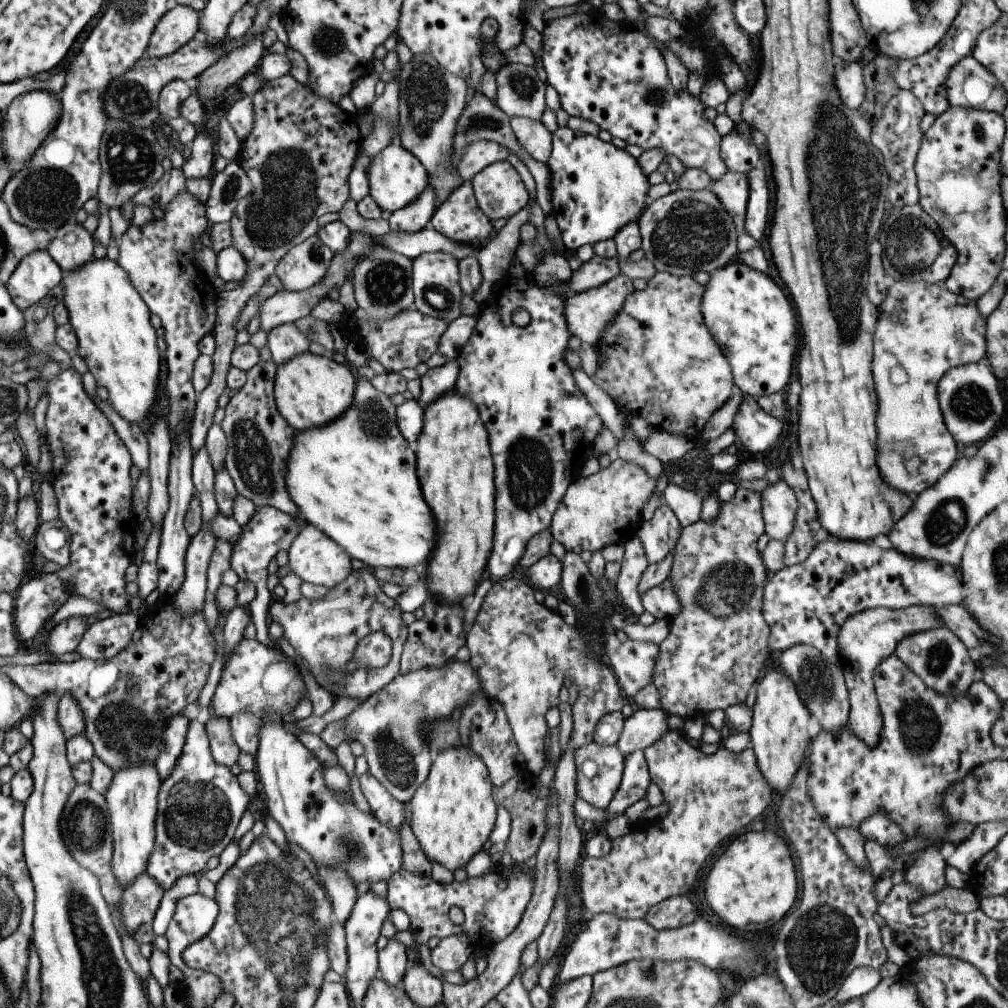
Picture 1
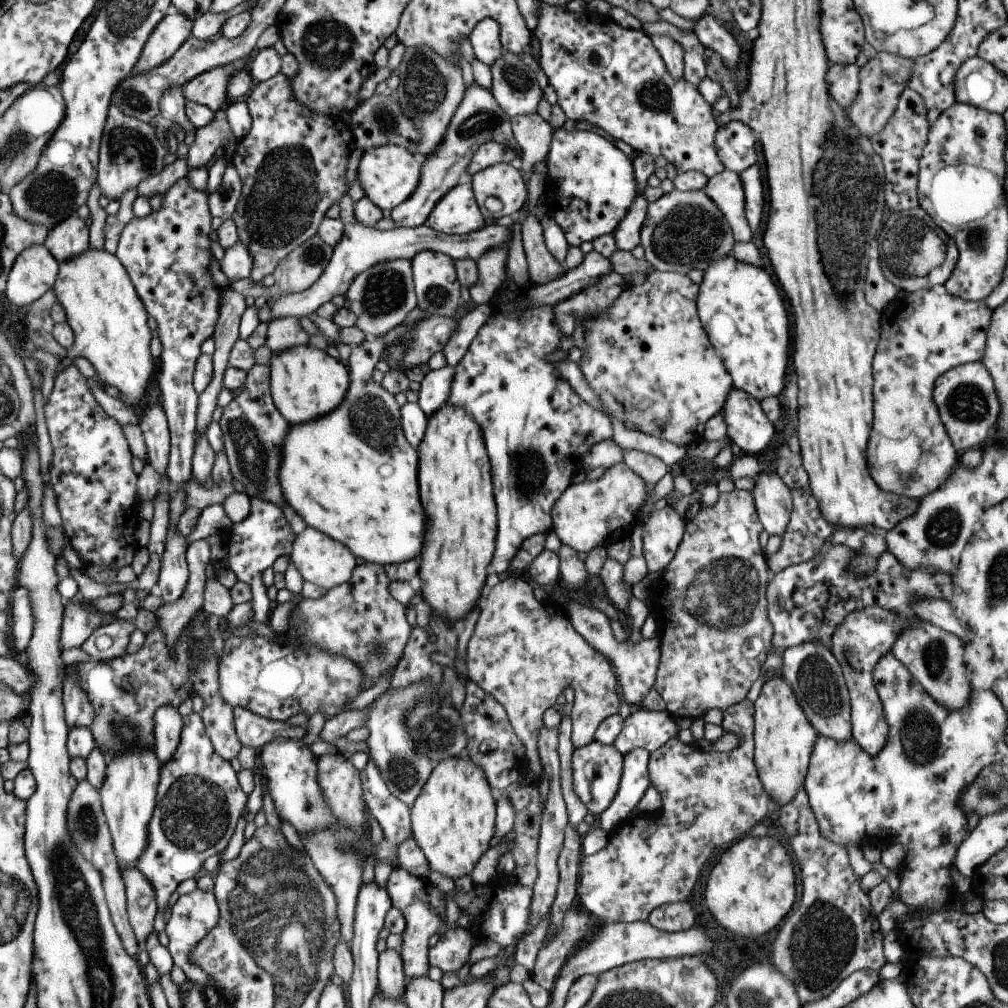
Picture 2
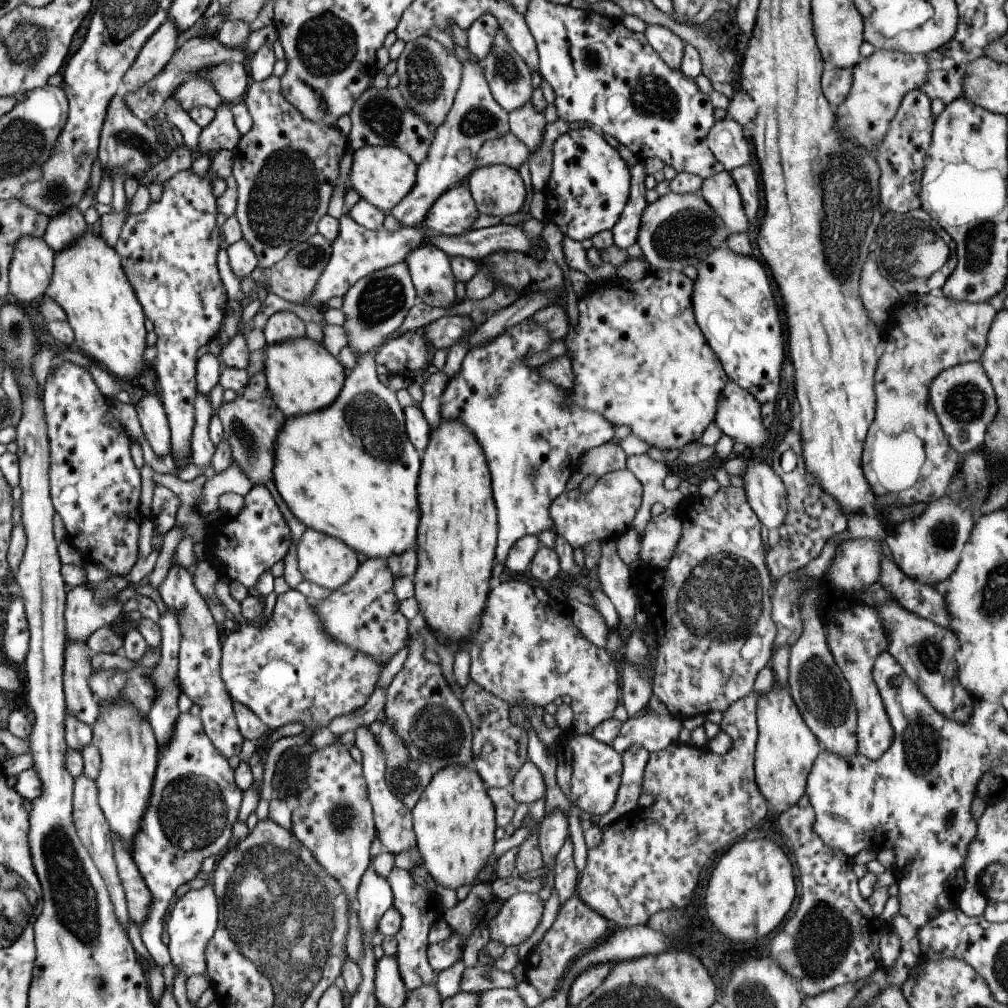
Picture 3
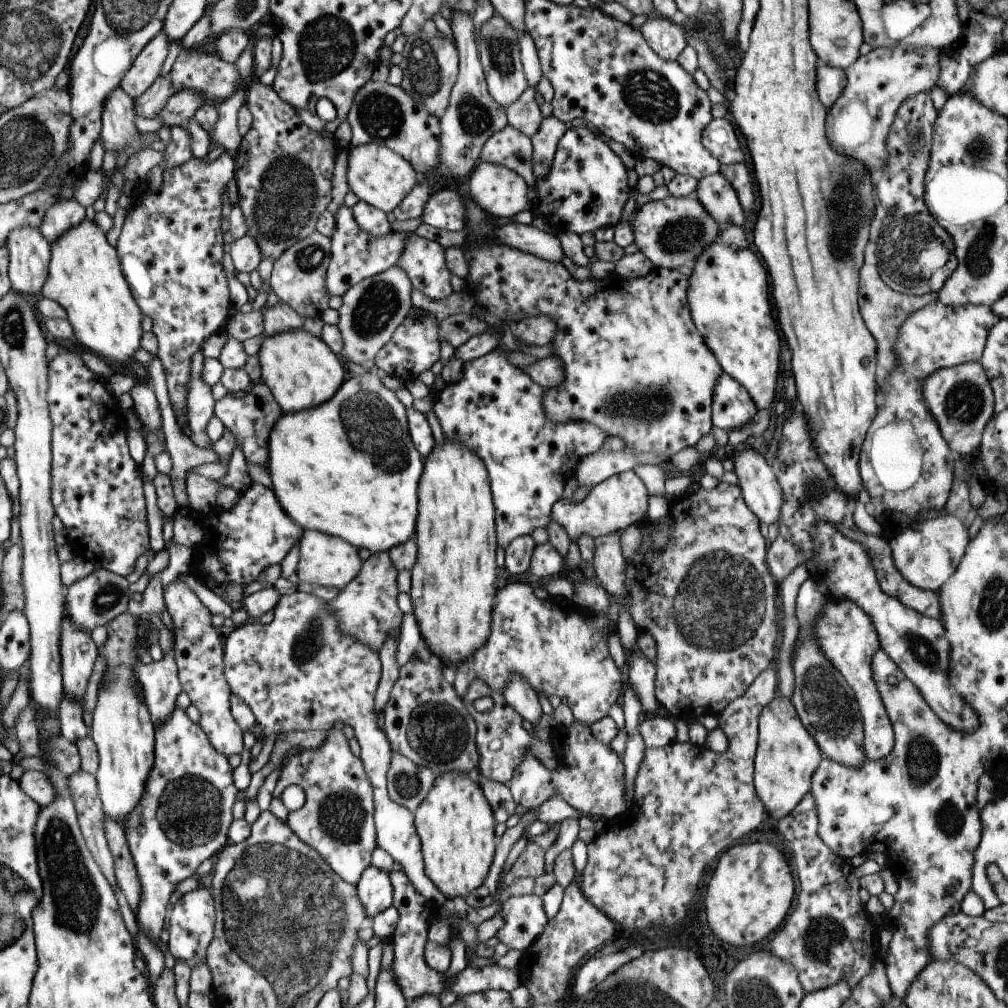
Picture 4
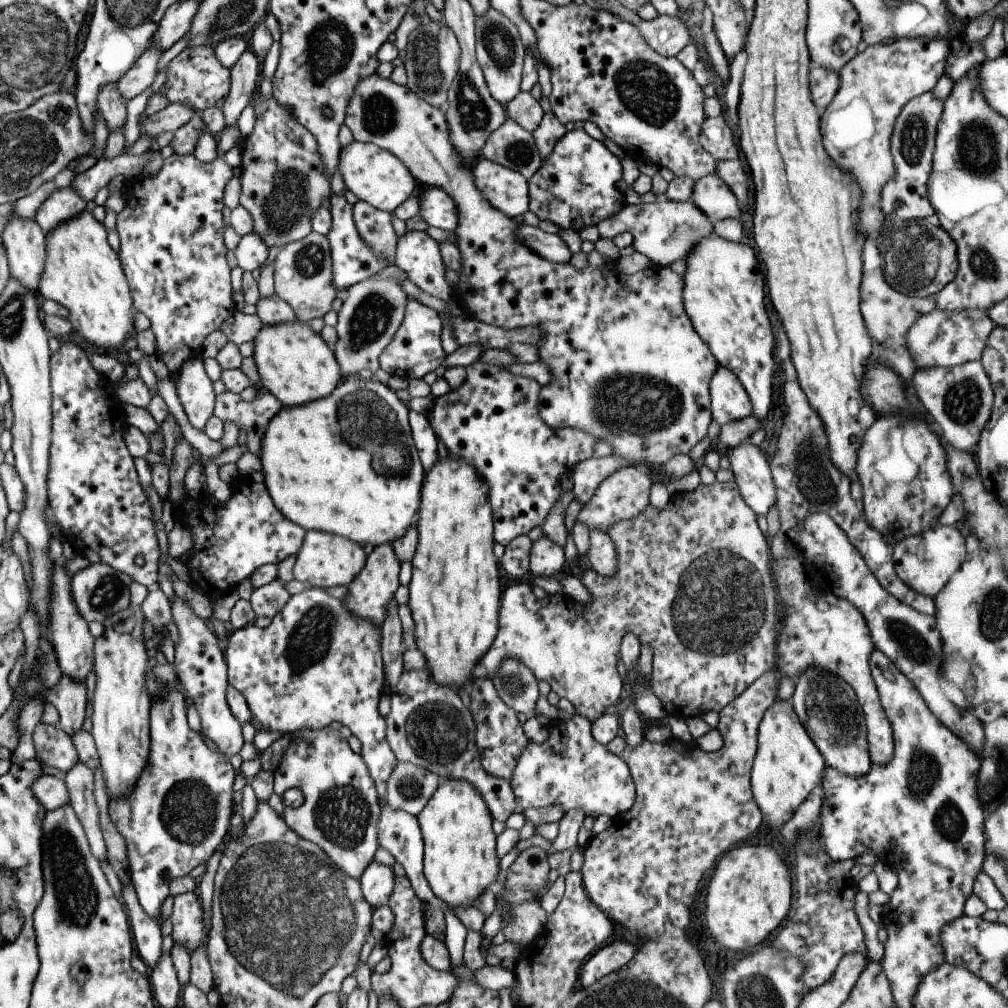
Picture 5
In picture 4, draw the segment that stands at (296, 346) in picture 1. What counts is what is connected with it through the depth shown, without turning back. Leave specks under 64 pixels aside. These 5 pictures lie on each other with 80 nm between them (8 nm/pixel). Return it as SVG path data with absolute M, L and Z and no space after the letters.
M284 302L265 304L260 311L262 312L263 334L273 336L278 332L292 331L301 329L303 319Z

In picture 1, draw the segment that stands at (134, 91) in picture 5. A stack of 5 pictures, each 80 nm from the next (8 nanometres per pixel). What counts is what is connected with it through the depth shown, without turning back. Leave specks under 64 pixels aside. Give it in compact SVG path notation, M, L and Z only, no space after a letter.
M177 5L166 11L151 34L144 56L162 58L173 54L195 36L198 31L200 14L195 8Z

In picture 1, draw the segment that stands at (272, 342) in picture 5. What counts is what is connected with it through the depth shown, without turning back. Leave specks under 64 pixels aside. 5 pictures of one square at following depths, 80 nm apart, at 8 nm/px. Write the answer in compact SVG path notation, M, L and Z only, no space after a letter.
M307 351L276 368L274 402L285 423L299 434L307 428L319 428L343 416L343 412L351 408L355 384L355 374L348 366L337 364L330 359L329 354L315 356Z

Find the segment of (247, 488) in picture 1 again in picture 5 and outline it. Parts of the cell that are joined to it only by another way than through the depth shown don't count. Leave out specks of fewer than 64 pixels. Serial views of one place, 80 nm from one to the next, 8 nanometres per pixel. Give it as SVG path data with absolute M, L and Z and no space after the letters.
M260 389L256 397L247 402L231 391L223 391L214 398L212 414L222 421L230 420L239 428L247 452L258 456L263 431L272 416L282 407L269 392Z

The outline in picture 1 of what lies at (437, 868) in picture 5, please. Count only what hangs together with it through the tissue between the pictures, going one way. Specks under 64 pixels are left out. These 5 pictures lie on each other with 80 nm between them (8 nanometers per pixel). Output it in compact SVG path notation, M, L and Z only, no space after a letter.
M460 744L437 752L435 759L431 762L427 778L419 784L408 803L411 810L409 826L428 861L433 860L453 873L458 868L464 868L471 856L482 851L481 846L485 840L488 840L496 818L497 804L493 795L494 790L483 760L469 748Z

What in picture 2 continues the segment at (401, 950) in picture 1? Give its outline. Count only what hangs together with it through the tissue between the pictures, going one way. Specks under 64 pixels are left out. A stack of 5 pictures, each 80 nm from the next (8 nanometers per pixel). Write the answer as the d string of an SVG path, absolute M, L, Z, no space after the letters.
M385 949L378 954L376 985L381 996L397 1001L406 986L404 980L399 953L392 949Z

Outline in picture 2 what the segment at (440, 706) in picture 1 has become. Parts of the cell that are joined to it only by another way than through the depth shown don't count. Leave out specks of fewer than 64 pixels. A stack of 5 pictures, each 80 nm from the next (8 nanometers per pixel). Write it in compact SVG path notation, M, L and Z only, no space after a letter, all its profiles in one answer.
M426 680L423 683L409 685L397 691L387 688L369 705L370 711L365 724L369 729L369 735L364 740L368 748L368 756L377 765L387 790L409 808L431 774L433 766L427 757L418 755L414 751L412 740L404 726L404 714L413 708L414 698L421 697L425 700L432 696L432 691L426 684Z

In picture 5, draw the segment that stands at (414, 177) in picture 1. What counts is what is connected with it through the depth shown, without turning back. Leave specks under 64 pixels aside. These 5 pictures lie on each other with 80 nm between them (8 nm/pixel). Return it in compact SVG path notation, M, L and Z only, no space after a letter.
M354 140L340 147L336 170L341 175L346 190L353 192L359 201L390 214L399 203L419 190L417 182L403 163L390 152L373 143L360 143Z

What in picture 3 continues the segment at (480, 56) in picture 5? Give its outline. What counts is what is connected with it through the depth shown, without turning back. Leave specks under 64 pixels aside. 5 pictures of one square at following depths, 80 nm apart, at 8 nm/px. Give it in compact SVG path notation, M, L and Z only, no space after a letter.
M496 28L495 34L491 39L491 46L481 62L481 67L493 100L506 113L530 102L532 91L530 70L527 68L524 60L511 48L502 28Z

